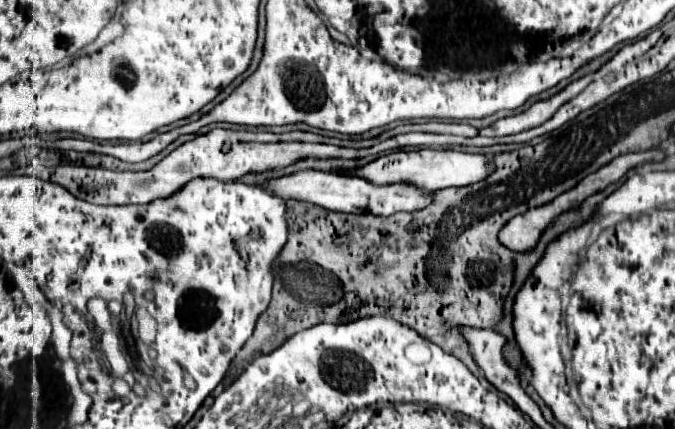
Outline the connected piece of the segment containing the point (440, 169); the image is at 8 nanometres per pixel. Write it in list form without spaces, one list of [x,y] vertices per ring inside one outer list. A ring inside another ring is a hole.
[[[420,149],[420,151],[396,151],[378,157],[376,161],[356,167],[356,169],[346,169],[340,171],[344,175],[358,175],[366,179],[372,185],[392,185],[392,183],[412,183],[416,187],[436,191],[444,187],[454,187],[454,185],[470,185],[476,181],[486,179],[494,171],[488,165],[488,159],[484,155],[470,155],[470,153],[460,153],[460,151],[436,151],[436,149]]]

